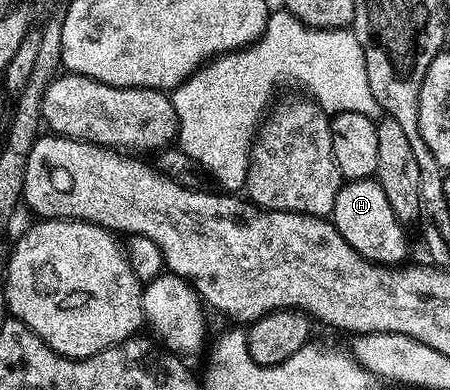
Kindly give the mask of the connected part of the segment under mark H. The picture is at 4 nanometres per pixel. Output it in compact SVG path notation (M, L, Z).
M375 179L345 180L338 191L338 199L334 199L330 220L338 235L342 235L342 239L346 239L346 243L350 243L350 247L354 247L354 251L368 261L399 266L407 258L404 257L408 253L405 226L394 215L394 207L390 207L386 191L382 191L379 181Z

